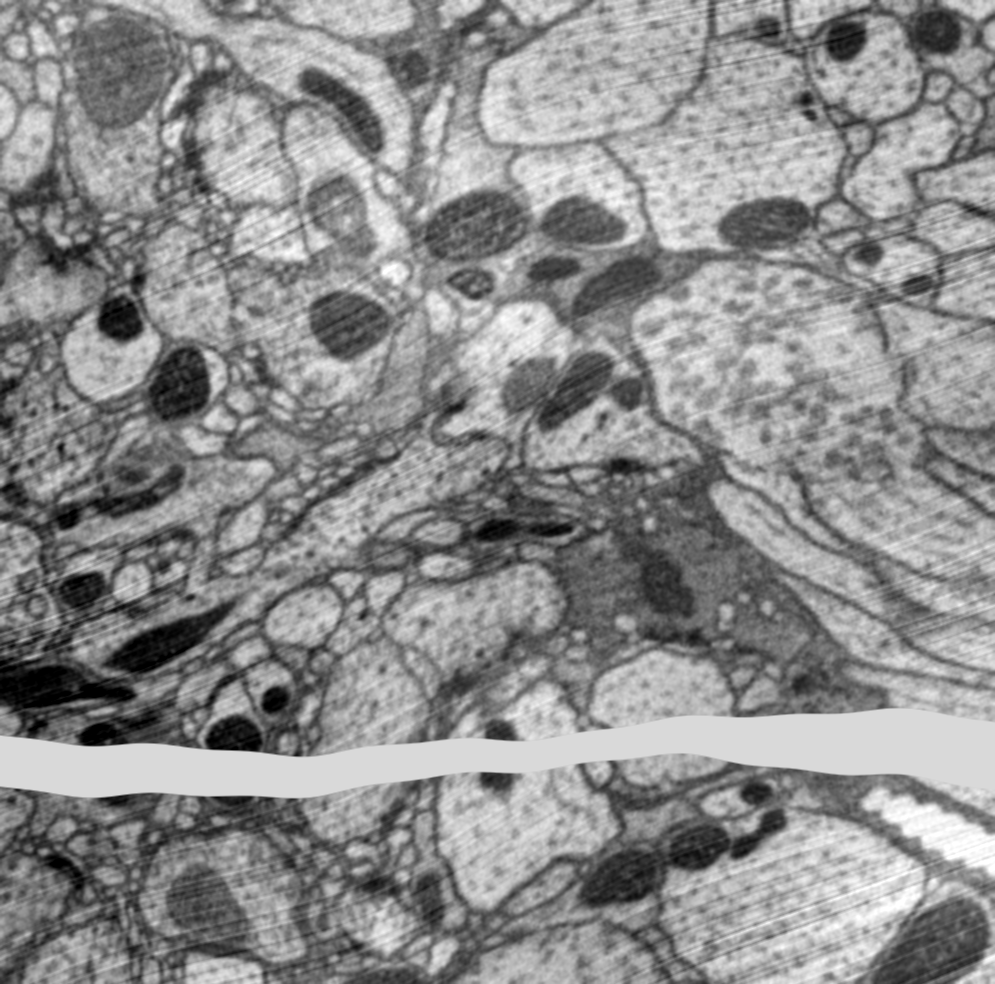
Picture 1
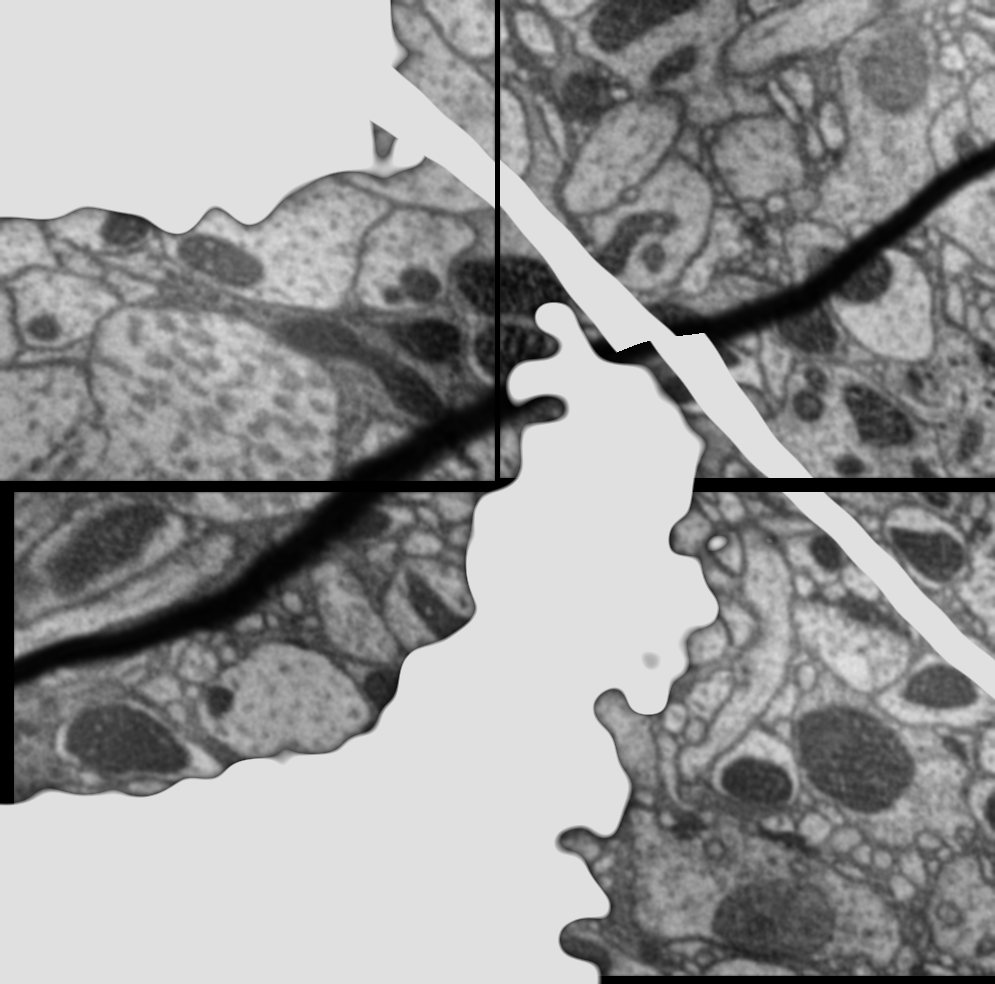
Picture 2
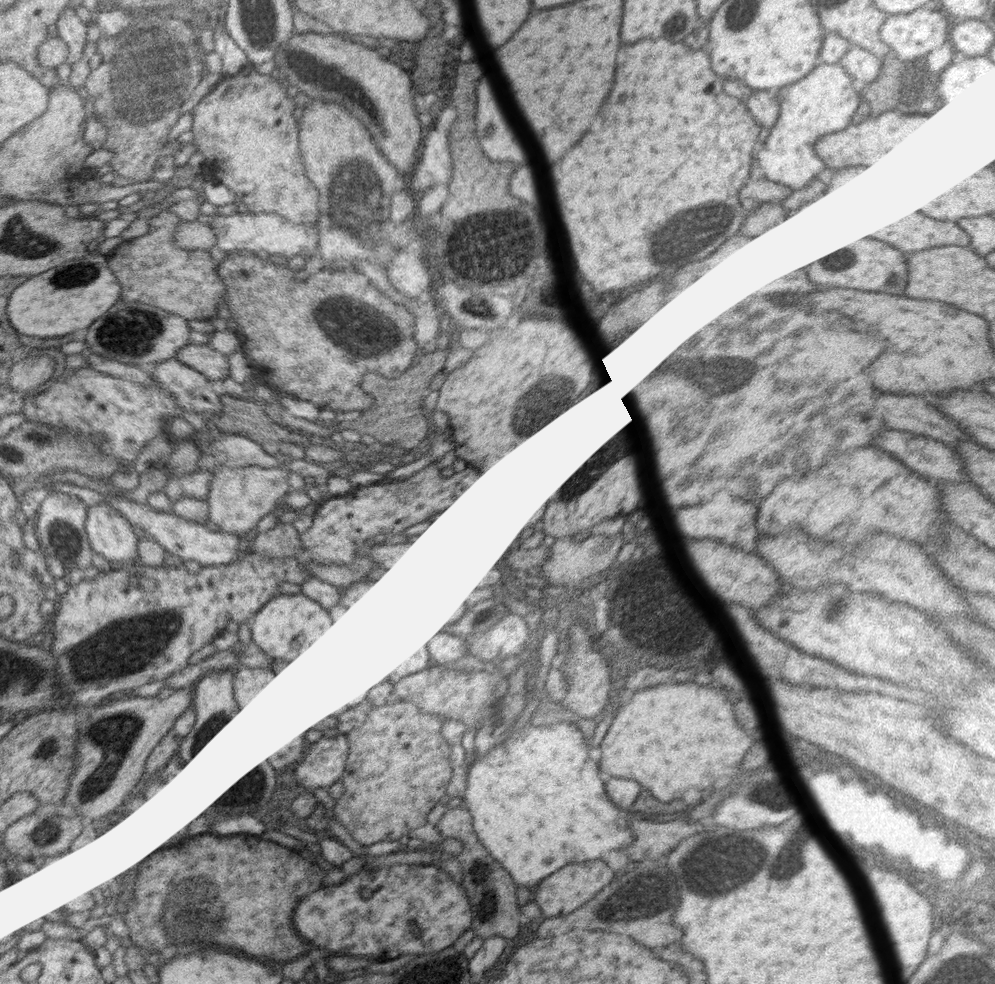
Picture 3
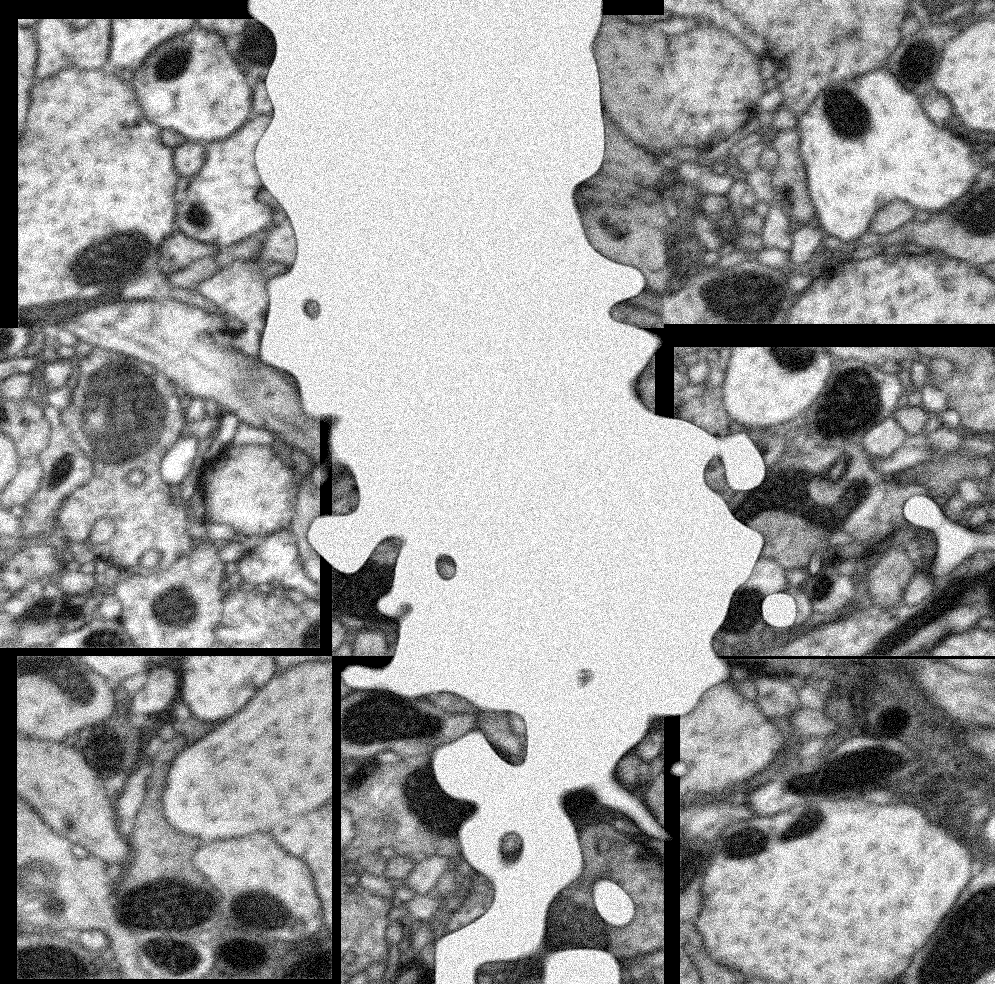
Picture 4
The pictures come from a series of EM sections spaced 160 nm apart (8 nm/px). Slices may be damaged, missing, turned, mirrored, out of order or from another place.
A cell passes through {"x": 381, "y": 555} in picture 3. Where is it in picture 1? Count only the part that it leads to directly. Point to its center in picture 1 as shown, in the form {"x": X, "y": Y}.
{"x": 441, "y": 533}

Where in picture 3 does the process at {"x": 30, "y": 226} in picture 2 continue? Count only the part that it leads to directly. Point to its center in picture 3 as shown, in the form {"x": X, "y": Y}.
{"x": 907, "y": 229}

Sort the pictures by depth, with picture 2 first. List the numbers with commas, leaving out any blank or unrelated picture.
2, 4, 1, 3

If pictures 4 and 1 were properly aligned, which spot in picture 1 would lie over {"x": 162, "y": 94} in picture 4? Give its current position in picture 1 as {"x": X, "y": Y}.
{"x": 841, "y": 80}

